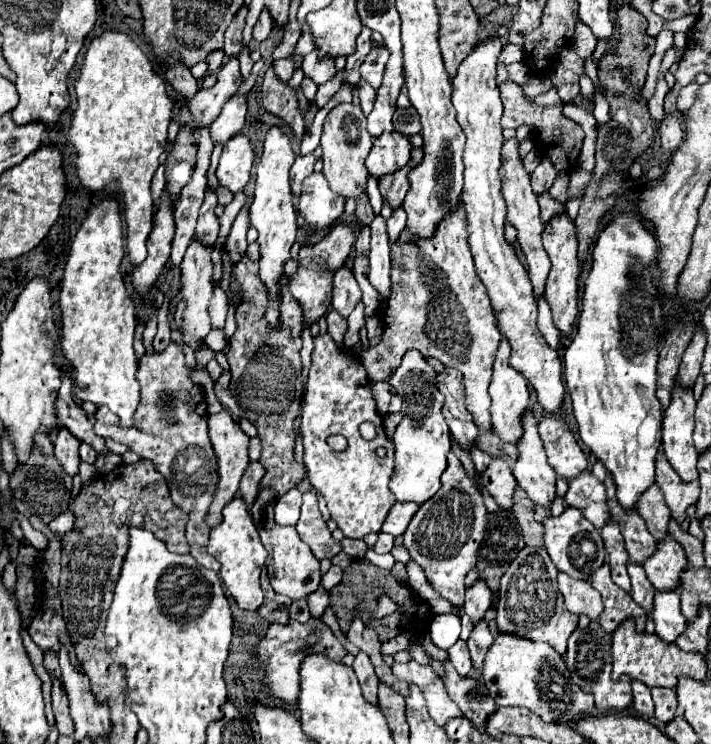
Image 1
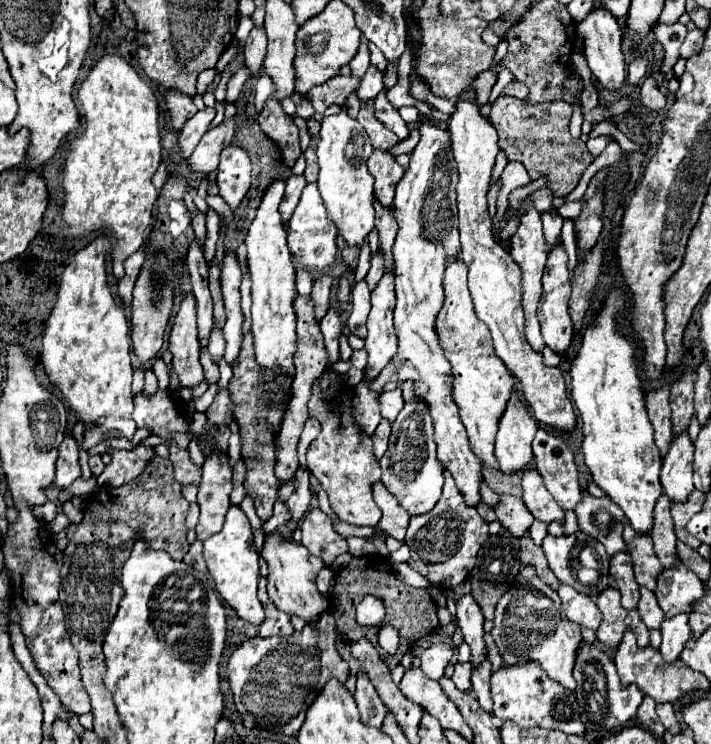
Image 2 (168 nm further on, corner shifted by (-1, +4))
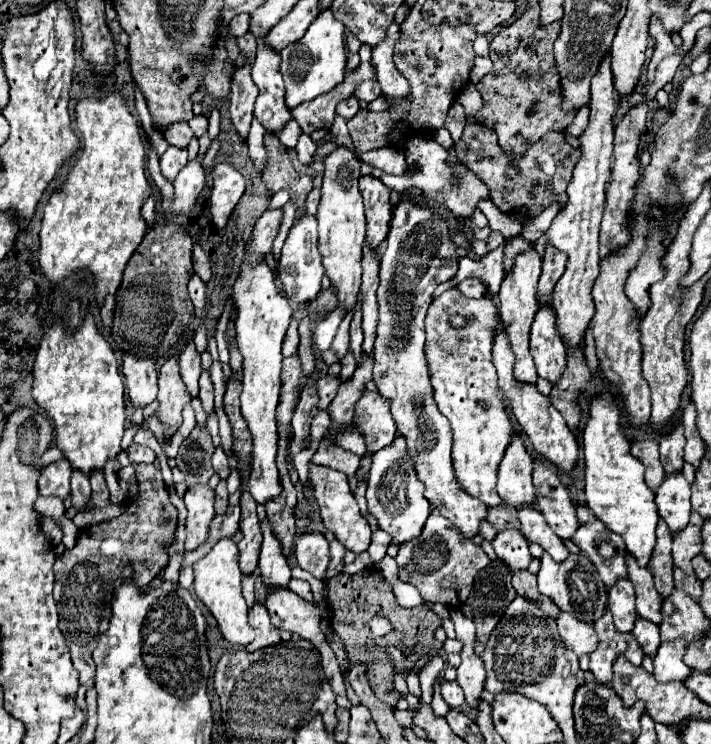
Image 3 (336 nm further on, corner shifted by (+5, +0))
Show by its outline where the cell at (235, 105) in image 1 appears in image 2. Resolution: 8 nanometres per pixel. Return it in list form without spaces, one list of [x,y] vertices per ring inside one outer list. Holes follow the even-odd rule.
[[[234,118],[232,120],[224,120],[218,128],[208,130],[200,144],[196,146],[194,154],[188,158],[188,168],[192,172],[198,174],[210,174],[212,170],[218,168],[218,160],[220,160],[220,152],[230,146],[234,136]]]

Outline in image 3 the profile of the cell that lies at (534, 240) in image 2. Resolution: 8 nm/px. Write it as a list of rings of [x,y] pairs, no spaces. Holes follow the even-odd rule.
[[[528,248],[520,254],[514,256],[514,264],[510,268],[510,272],[506,274],[506,278],[502,280],[502,288],[498,292],[498,302],[500,302],[500,316],[502,322],[506,326],[508,338],[512,342],[512,350],[516,354],[516,366],[514,366],[514,376],[516,380],[524,380],[524,382],[536,382],[538,374],[536,374],[536,366],[530,354],[530,346],[528,346],[528,336],[530,336],[530,326],[538,308],[538,300],[536,300],[536,284],[540,280],[540,268],[542,268],[542,258],[534,248]]]

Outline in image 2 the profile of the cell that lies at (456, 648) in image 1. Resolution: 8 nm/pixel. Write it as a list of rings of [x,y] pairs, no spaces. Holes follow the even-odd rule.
[[[466,662],[466,664],[456,664],[456,670],[454,670],[454,676],[452,676],[452,682],[462,690],[470,690],[472,688],[472,682],[470,682],[470,672],[472,672],[472,666]]]

